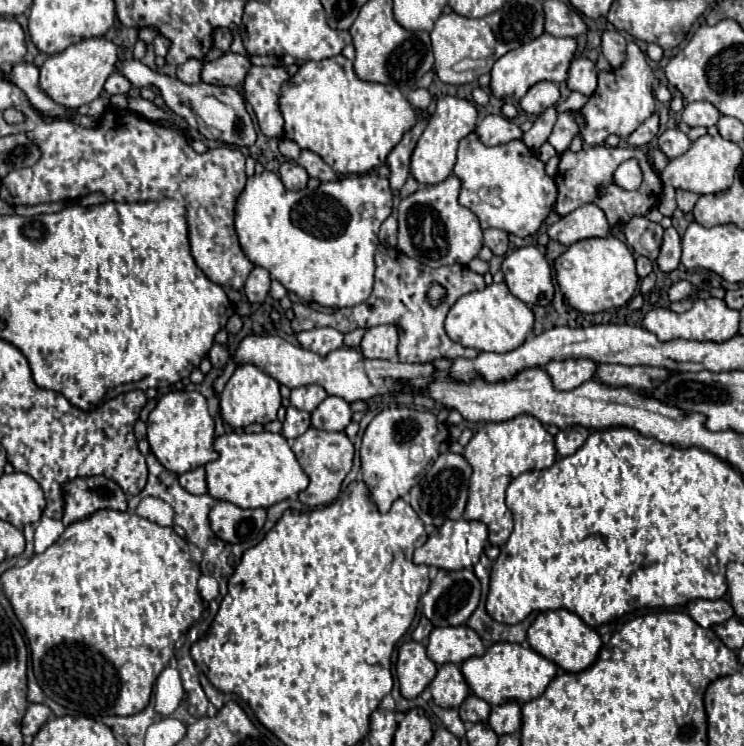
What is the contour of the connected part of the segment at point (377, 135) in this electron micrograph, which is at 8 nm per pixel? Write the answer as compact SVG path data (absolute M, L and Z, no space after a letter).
M344 55L302 63L298 71L282 85L278 95L278 109L284 117L284 137L296 141L300 149L308 149L320 155L322 161L338 175L366 173L374 167L380 167L388 153L398 145L402 135L416 123L416 111L398 87L358 79L352 69L352 61L348 61Z

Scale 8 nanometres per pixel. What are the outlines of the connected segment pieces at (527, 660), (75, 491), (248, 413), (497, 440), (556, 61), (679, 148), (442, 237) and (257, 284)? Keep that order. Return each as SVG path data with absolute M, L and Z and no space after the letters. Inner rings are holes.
M494 643L486 649L482 657L470 657L462 663L462 675L474 695L486 699L490 705L500 705L504 701L514 701L518 705L536 699L548 687L550 679L556 675L556 665L546 657L538 655L534 649L522 647L518 643Z
M78 477L62 485L64 515L62 523L70 525L74 521L90 517L98 509L116 509L126 511L126 493L118 483L98 477Z
M242 365L234 371L234 375L228 379L224 391L220 393L220 415L230 427L246 427L250 423L270 423L276 419L278 407L280 407L280 385L276 379L266 375L254 365Z
M518 415L500 423L486 423L476 431L464 449L466 461L472 465L470 493L464 511L464 519L476 519L486 523L488 541L502 547L512 533L512 513L504 503L504 491L512 479L532 469L546 469L556 461L554 437L532 415Z
M550 33L540 35L538 39L524 43L522 47L508 51L500 59L494 61L494 67L490 71L490 89L496 99L504 101L518 101L520 97L526 95L526 91L540 83L540 81L552 81L552 83L562 83L568 79L568 67L570 61L574 59L576 53L576 41L566 37L566 39L556 39Z
M674 127L674 129L666 129L666 131L658 137L658 147L660 147L670 159L674 159L674 157L678 157L678 155L682 155L682 153L688 151L690 139L686 137L686 133L682 133L678 127Z
M449 175L442 183L422 187L416 193L412 193L410 197L402 199L400 205L398 205L400 229L398 229L398 243L396 243L396 247L402 253L406 253L408 257L412 257L418 263L424 263L428 267L454 265L454 263L468 265L470 259L474 259L478 255L478 251L482 249L482 229L480 229L478 217L470 209L466 209L466 207L462 207L458 203L458 193L460 193L460 179L454 177L454 175Z
M254 267L248 275L248 301L262 303L270 289L270 275L264 267Z

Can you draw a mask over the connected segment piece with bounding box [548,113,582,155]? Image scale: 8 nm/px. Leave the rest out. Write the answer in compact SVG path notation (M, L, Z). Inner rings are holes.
M572 113L558 115L558 121L552 129L552 135L548 137L548 143L556 149L558 155L562 155L570 147L570 141L574 135L578 135L580 125L582 125L582 119L572 115Z

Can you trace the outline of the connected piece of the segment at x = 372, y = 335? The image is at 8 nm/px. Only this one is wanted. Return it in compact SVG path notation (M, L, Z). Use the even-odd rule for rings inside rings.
M378 325L366 329L360 351L368 359L394 359L398 345L398 331L394 325Z

